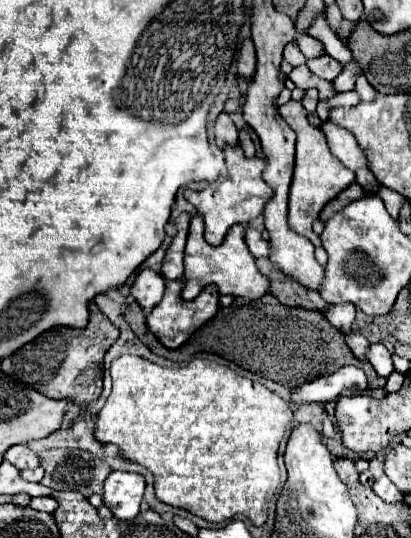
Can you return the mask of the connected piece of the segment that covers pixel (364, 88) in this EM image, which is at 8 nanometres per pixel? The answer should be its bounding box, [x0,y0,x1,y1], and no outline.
[354,75,376,101]

